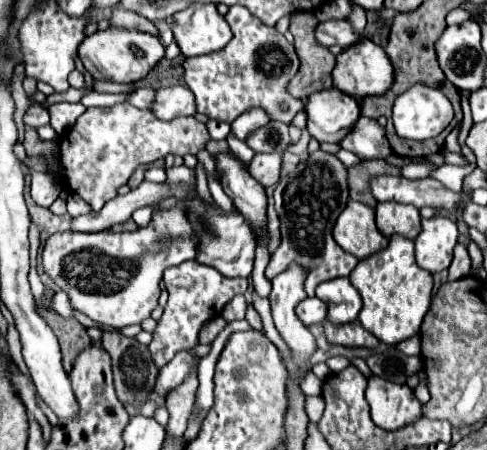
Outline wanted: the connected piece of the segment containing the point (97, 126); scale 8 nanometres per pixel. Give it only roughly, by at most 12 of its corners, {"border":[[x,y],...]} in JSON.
{"border":[[119,103],[89,107],[59,149],[99,211],[135,167],[197,155],[207,127]]}

